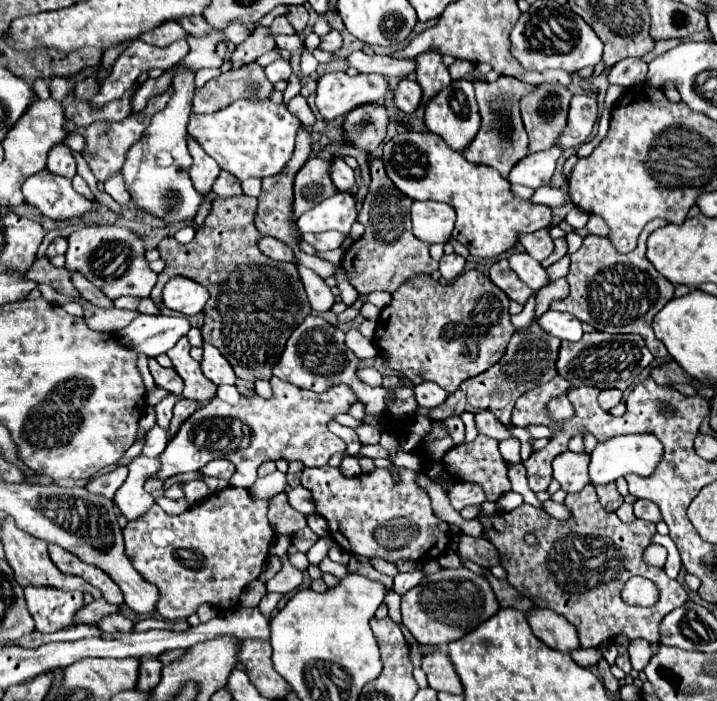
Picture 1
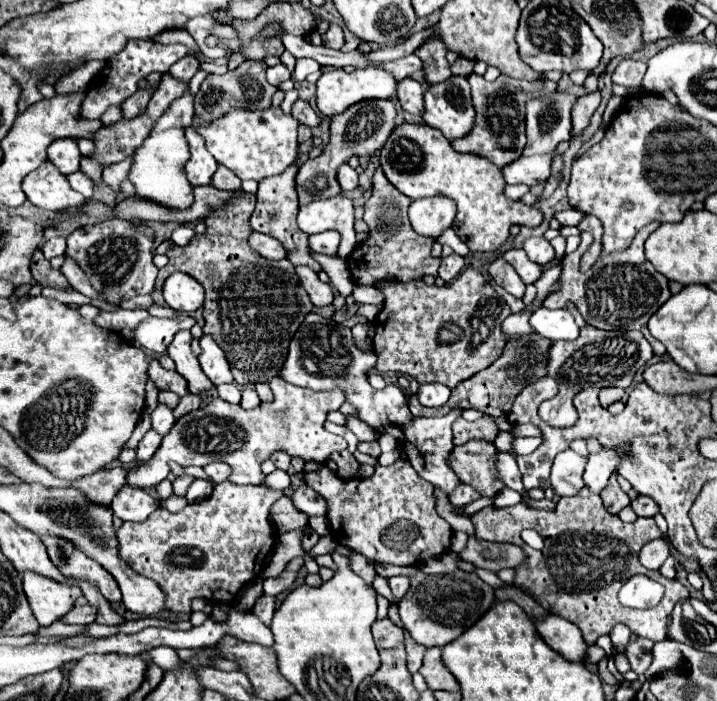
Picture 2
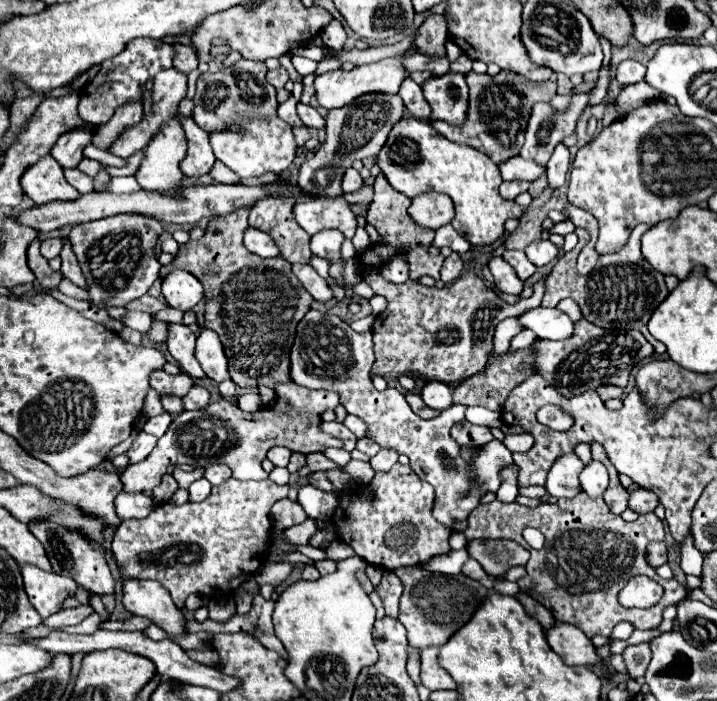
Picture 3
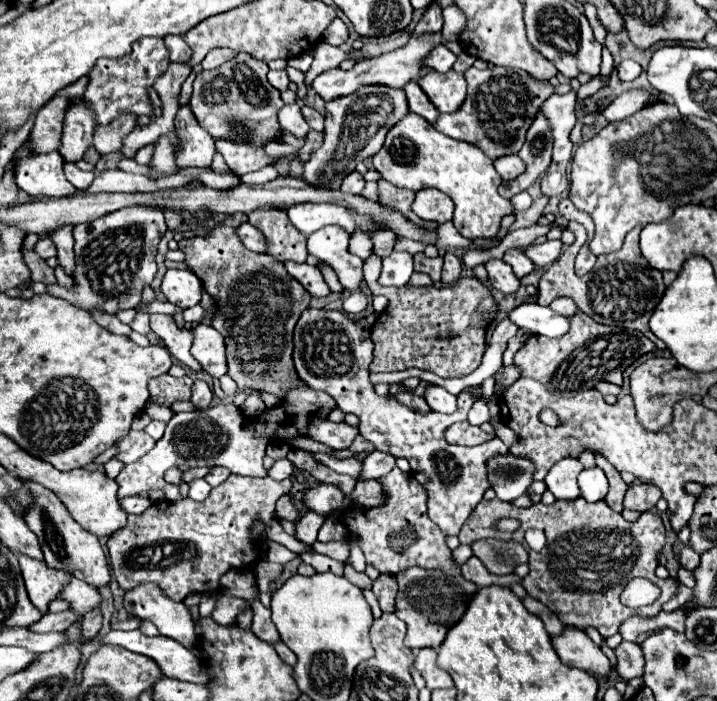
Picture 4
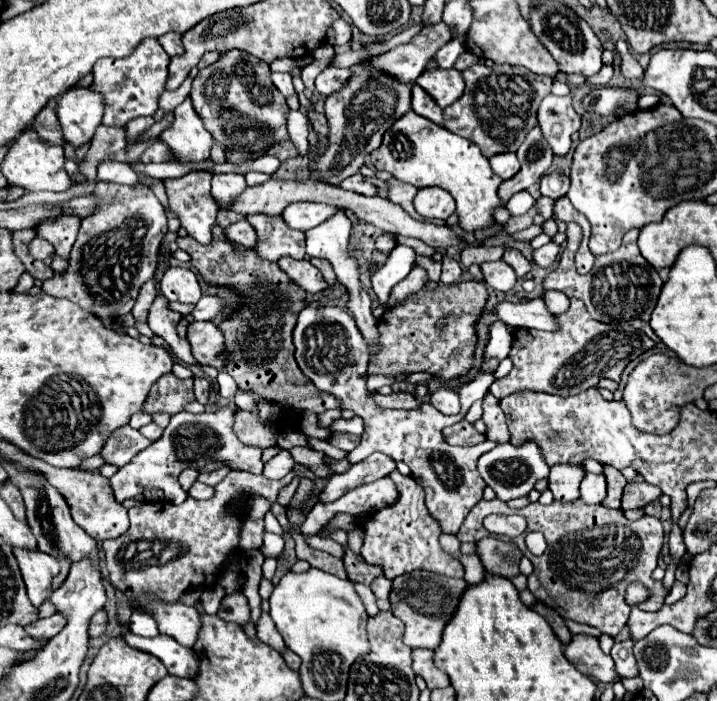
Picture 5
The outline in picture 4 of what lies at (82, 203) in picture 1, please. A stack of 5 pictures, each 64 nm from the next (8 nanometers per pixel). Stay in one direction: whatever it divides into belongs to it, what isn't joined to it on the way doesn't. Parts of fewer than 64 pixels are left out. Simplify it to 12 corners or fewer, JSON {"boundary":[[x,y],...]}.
{"boundary":[[58,152],[16,156],[14,178],[28,196],[64,198],[76,188]]}

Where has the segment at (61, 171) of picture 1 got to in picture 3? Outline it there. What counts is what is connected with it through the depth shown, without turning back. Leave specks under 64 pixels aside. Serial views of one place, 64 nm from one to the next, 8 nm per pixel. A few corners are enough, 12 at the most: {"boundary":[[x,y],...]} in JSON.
{"boundary":[[70,130],[56,140],[50,156],[62,168],[76,168],[92,134]]}

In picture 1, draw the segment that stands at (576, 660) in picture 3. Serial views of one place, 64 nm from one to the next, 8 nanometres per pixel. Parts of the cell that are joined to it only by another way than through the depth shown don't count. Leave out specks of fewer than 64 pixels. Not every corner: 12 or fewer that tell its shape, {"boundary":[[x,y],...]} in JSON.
{"boundary":[[534,608],[526,620],[546,646],[570,654],[576,628],[552,610]]}

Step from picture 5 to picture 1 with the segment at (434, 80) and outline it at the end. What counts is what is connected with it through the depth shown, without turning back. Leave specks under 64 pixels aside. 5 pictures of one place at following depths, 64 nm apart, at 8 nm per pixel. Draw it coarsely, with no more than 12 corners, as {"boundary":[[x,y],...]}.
{"boundary":[[454,80],[426,104],[426,126],[456,152],[480,128],[474,86]]}

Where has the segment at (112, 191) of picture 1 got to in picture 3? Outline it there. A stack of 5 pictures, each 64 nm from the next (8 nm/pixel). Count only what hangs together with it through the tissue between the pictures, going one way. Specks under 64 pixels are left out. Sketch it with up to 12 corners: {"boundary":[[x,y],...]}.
{"boundary":[[142,152],[132,154],[122,168],[108,166],[108,176],[132,176]]}

